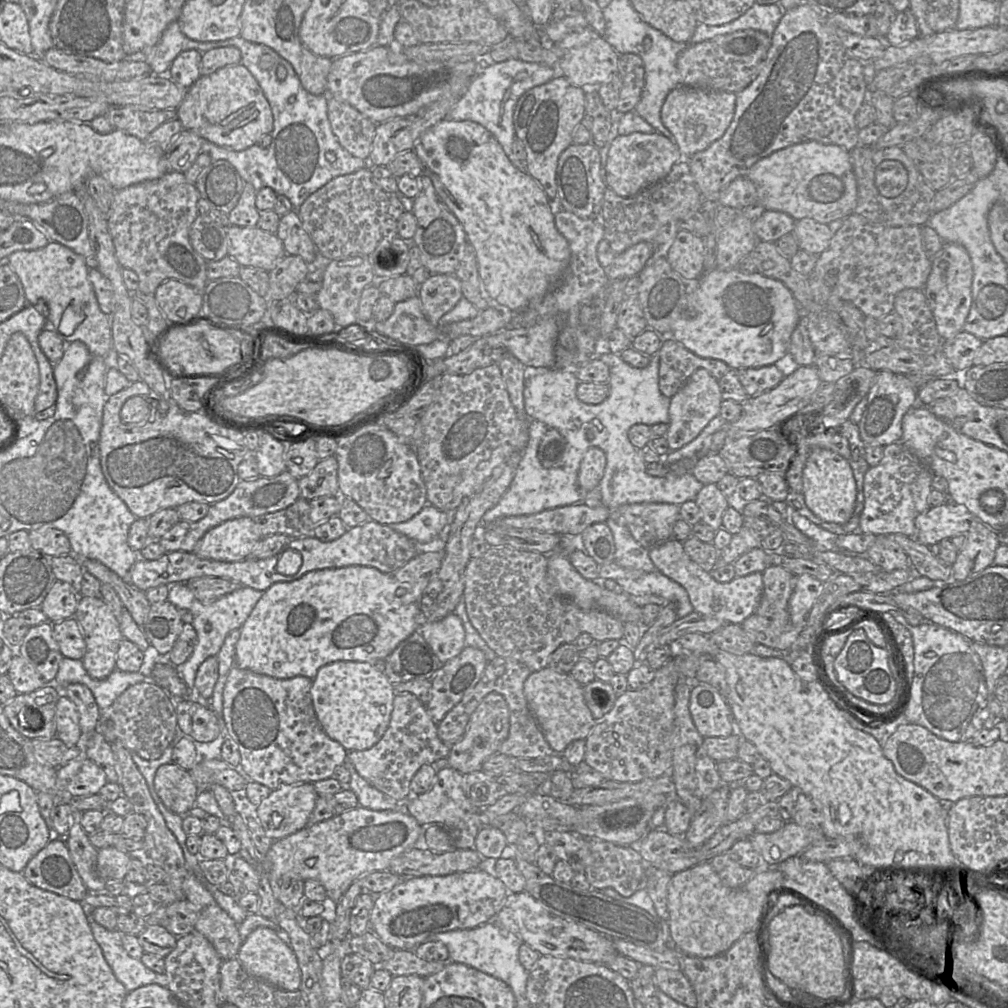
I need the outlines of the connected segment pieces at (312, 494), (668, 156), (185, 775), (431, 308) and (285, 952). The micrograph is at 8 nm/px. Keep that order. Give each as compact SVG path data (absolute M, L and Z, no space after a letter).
M334 455L318 461L313 470L298 479L300 497L312 500L321 496L339 496L338 461Z
M658 132L617 135L608 152L605 181L607 187L620 197L633 197L663 180L674 164L682 159L683 156L676 143Z
M173 763L157 769L154 788L166 808L180 816L185 816L194 807L199 793L190 773Z
M430 274L418 289L423 313L433 325L455 307L462 297L461 284L454 274Z
M267 927L253 930L241 944L237 959L251 976L262 979L284 991L298 991L301 986L301 971L297 957L291 948L279 938L277 933Z

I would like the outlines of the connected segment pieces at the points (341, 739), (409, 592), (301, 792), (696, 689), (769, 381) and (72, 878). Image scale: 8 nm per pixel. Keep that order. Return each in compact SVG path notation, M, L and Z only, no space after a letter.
M335 661L322 666L311 686L312 704L323 731L347 752L374 746L388 728L394 685L369 662Z
M444 550L420 552L392 574L396 581L401 582L396 595L402 604L419 604L429 581L441 567L444 556Z
M312 783L284 785L272 790L257 806L257 816L266 836L275 841L306 827L317 798Z
M692 682L689 712L703 737L728 737L738 733L726 700L710 684Z
M774 364L758 368L740 368L737 370L737 376L749 397L773 389L784 378Z
M51 839L22 874L32 885L74 901L82 901L89 892L63 839Z

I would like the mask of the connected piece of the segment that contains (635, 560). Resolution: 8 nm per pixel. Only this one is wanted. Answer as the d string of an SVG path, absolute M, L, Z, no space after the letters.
M611 517L605 523L613 534L615 562L619 566L648 573L659 571L650 559L650 550L642 547L625 525L619 524Z

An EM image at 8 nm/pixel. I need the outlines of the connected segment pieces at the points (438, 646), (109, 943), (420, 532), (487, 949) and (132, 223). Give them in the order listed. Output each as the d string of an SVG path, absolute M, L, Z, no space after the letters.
M455 613L438 621L425 621L420 625L419 632L441 664L456 657L466 646L465 630Z
M84 902L80 903L106 963L116 980L123 985L126 993L146 985L159 985L167 988L168 982L165 974L150 970L140 959L132 958L127 954L122 945L124 933L118 930L108 930L98 924L92 918L95 908Z
M427 503L411 519L405 522L388 524L388 526L416 544L426 544L437 537L444 537L446 543L452 513L442 511Z
M488 922L472 929L452 930L430 936L428 941L445 944L450 962L462 963L504 981L512 990L516 1002L526 999L529 972L522 966L518 952L523 941L495 922Z
M166 171L160 178L140 182L123 189L114 190L114 198L107 213L107 226L115 248L115 256L122 268L133 270L139 279L138 290L154 294L156 288L167 279L178 280L196 291L204 292L209 280L206 275L206 260L192 247L189 231L198 215L197 201L200 194L186 180L184 173Z

